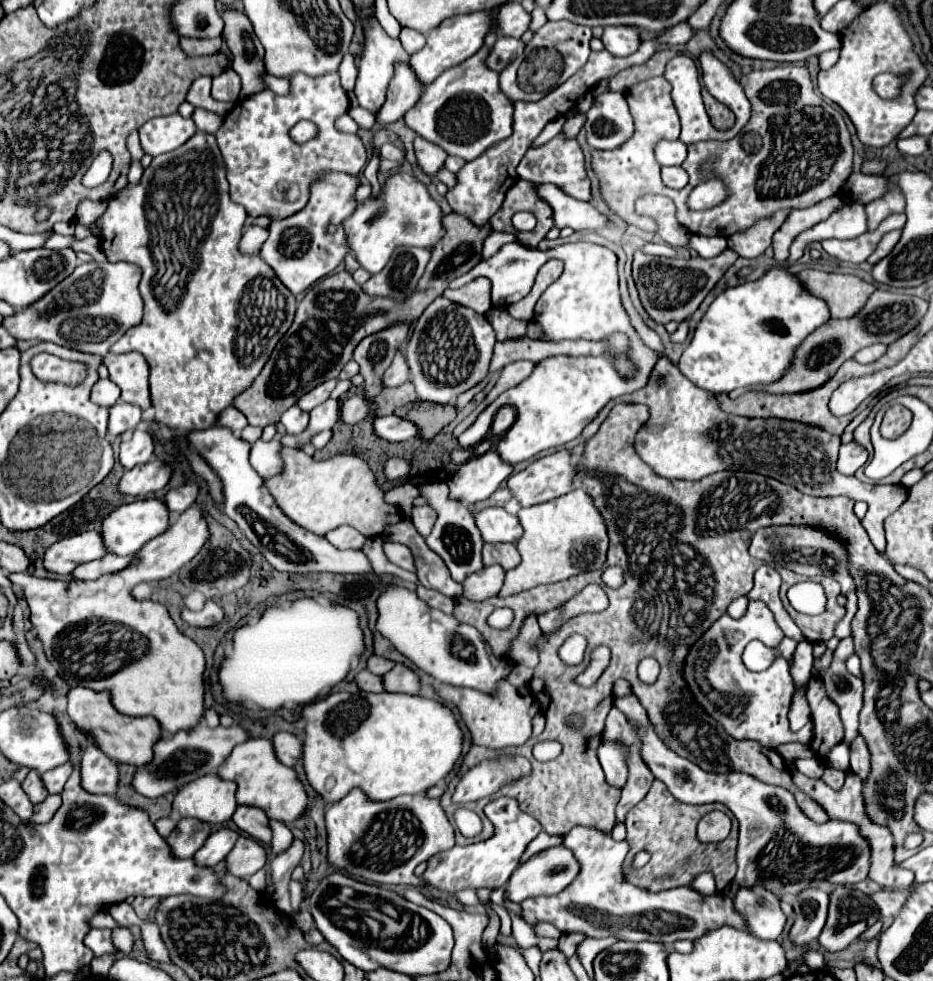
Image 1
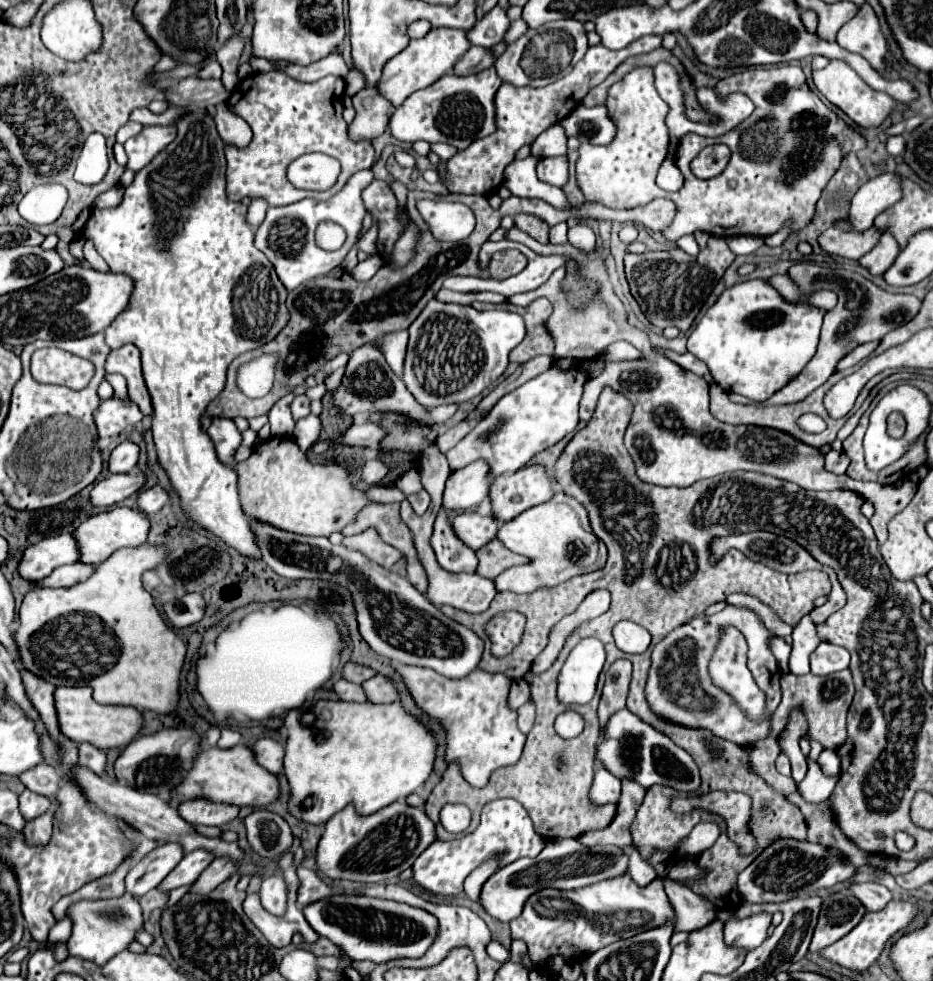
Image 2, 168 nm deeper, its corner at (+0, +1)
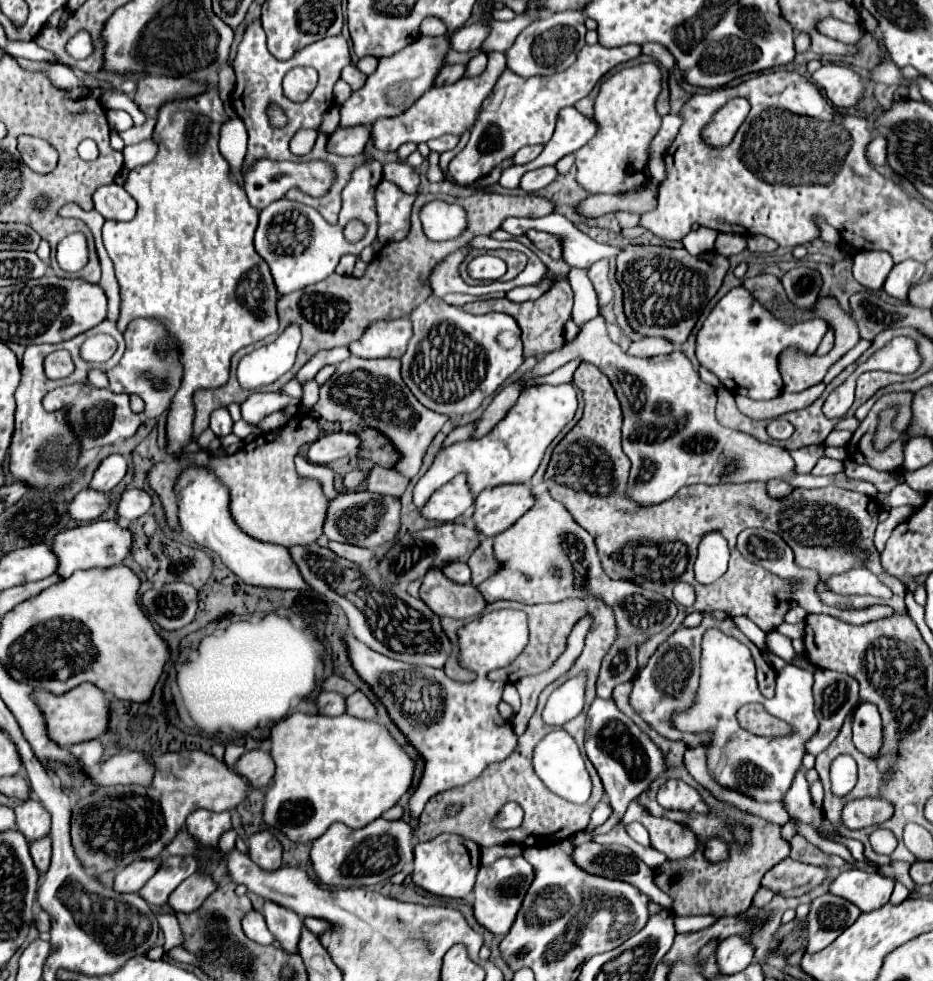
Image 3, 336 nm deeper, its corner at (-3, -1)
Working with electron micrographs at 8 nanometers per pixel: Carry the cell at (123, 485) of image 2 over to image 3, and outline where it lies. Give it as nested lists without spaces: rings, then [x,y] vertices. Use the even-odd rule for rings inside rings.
[[[82,490],[78,492],[72,502],[68,504],[68,516],[76,522],[90,522],[96,520],[108,508],[108,494],[100,494],[96,490]]]

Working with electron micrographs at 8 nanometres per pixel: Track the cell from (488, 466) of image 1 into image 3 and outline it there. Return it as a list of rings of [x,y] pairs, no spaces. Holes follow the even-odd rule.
[[[458,474],[448,484],[440,486],[432,498],[420,508],[420,514],[426,520],[436,522],[454,522],[458,516],[462,516],[474,502],[474,494],[468,488],[466,476]]]

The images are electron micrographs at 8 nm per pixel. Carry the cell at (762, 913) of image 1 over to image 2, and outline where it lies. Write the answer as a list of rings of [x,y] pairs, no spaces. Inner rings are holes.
[[[731,910],[731,918],[725,922],[725,942],[729,946],[753,950],[767,940],[769,928],[771,928],[769,912],[751,914],[747,918],[737,918],[735,912]]]

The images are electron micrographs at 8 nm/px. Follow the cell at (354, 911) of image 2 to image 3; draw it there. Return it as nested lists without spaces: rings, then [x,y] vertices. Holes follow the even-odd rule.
[[[304,918],[304,926],[306,926],[312,934],[316,934],[316,936],[320,936],[322,932],[326,932],[326,930],[330,928],[328,922],[324,922],[324,920],[316,920],[316,918]]]

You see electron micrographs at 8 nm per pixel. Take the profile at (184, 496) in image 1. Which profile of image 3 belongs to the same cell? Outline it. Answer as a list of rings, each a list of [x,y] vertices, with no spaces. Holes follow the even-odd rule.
[[[128,488],[120,496],[118,506],[116,506],[116,512],[118,512],[120,518],[134,520],[134,518],[146,514],[150,510],[150,506],[152,506],[152,498],[144,490]]]

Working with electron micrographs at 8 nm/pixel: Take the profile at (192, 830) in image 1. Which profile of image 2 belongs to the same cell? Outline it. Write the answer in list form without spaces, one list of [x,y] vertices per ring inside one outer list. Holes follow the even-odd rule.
[[[175,842],[155,848],[129,870],[125,878],[127,892],[133,896],[143,896],[145,892],[157,888],[161,878],[165,878],[165,874],[169,874],[169,870],[173,870],[173,866],[177,866],[183,856],[185,852]]]

